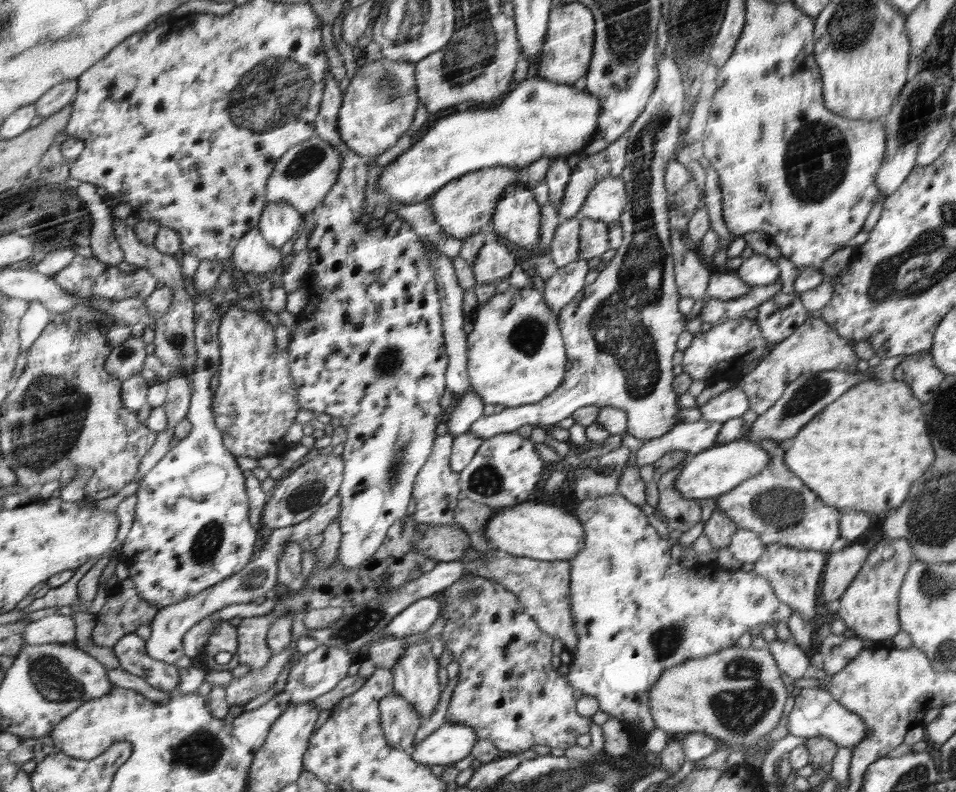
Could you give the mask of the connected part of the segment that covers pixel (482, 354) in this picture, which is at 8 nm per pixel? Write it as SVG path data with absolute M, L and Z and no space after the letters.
M509 286L503 293L478 303L474 328L466 336L469 384L484 404L516 407L544 400L566 378L567 350L556 314L544 302L542 292Z

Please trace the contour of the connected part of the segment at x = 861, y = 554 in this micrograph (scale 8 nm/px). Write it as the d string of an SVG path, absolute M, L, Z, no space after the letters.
M860 544L848 545L839 552L827 555L824 580L822 580L822 606L833 610L842 594L848 589L856 574L860 573L869 550Z

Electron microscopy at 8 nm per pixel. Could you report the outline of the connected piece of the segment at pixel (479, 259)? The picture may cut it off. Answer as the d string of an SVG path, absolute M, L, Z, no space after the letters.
M498 241L484 243L472 266L476 284L500 284L514 270L516 259L510 254L510 246L502 246Z

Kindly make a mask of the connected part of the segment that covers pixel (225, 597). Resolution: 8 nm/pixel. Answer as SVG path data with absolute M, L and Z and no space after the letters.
M336 494L307 520L302 520L294 526L274 529L267 538L268 542L260 550L258 558L254 558L252 563L248 564L242 571L236 572L235 576L224 580L222 584L216 584L214 588L208 588L207 591L200 592L198 596L194 596L191 600L174 604L172 607L164 607L154 619L154 622L150 624L153 631L146 645L148 655L155 660L162 660L164 663L176 664L180 658L186 656L184 638L198 622L202 622L206 616L212 616L214 612L218 612L222 608L232 604L253 602L273 590L278 581L279 558L283 556L284 550L291 545L300 547L302 544L308 545L315 536L327 531L331 523L338 520L342 514L340 502L342 502L342 499Z

